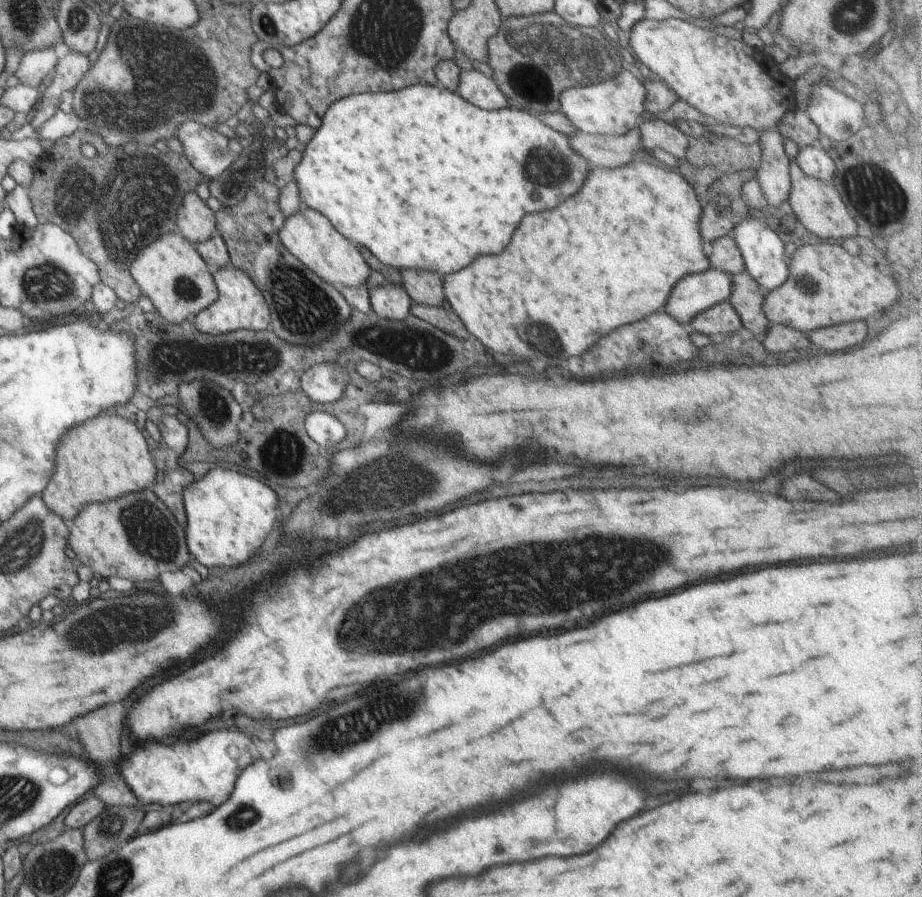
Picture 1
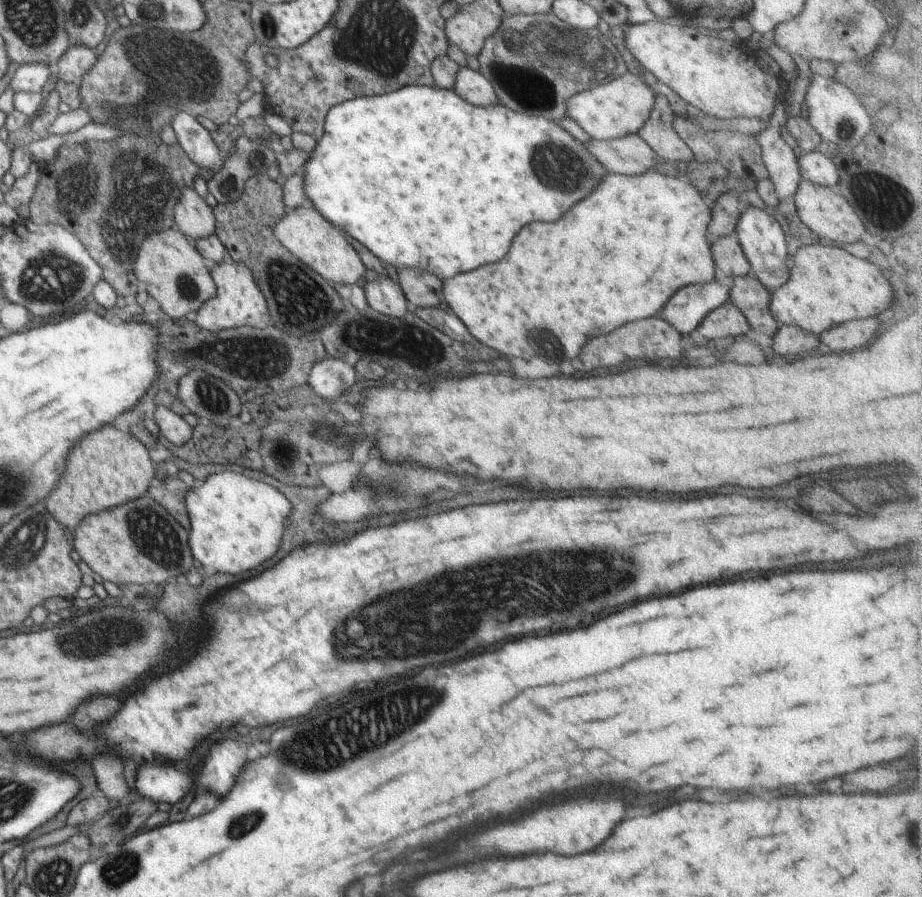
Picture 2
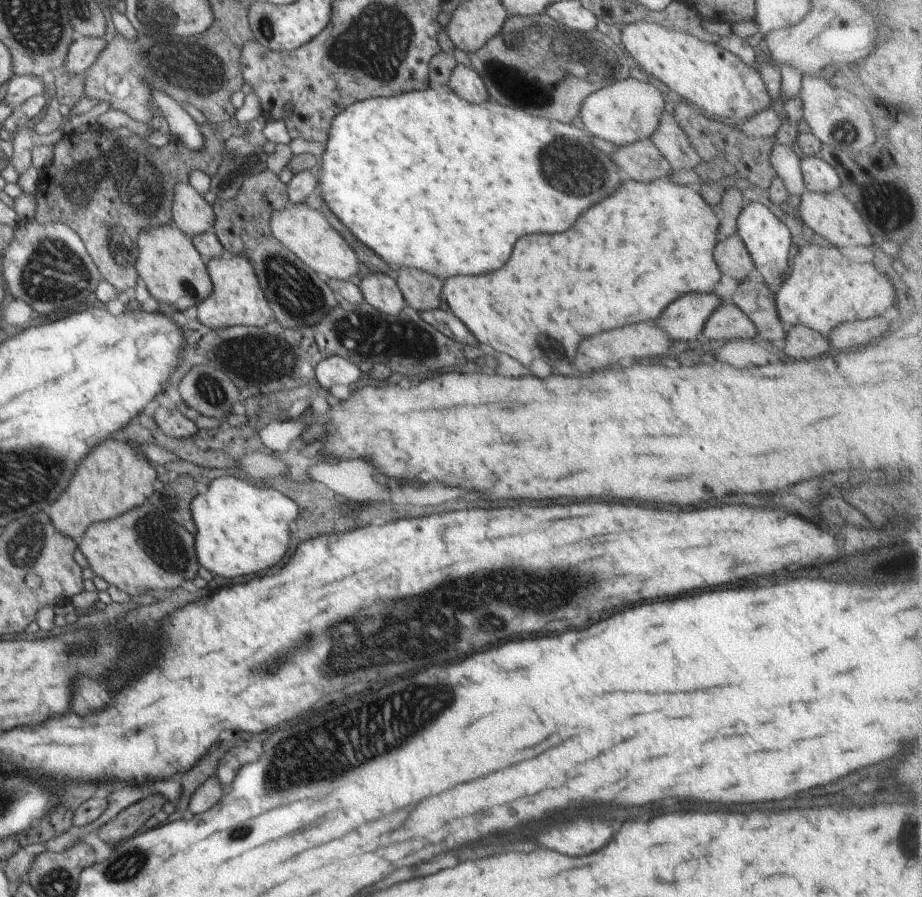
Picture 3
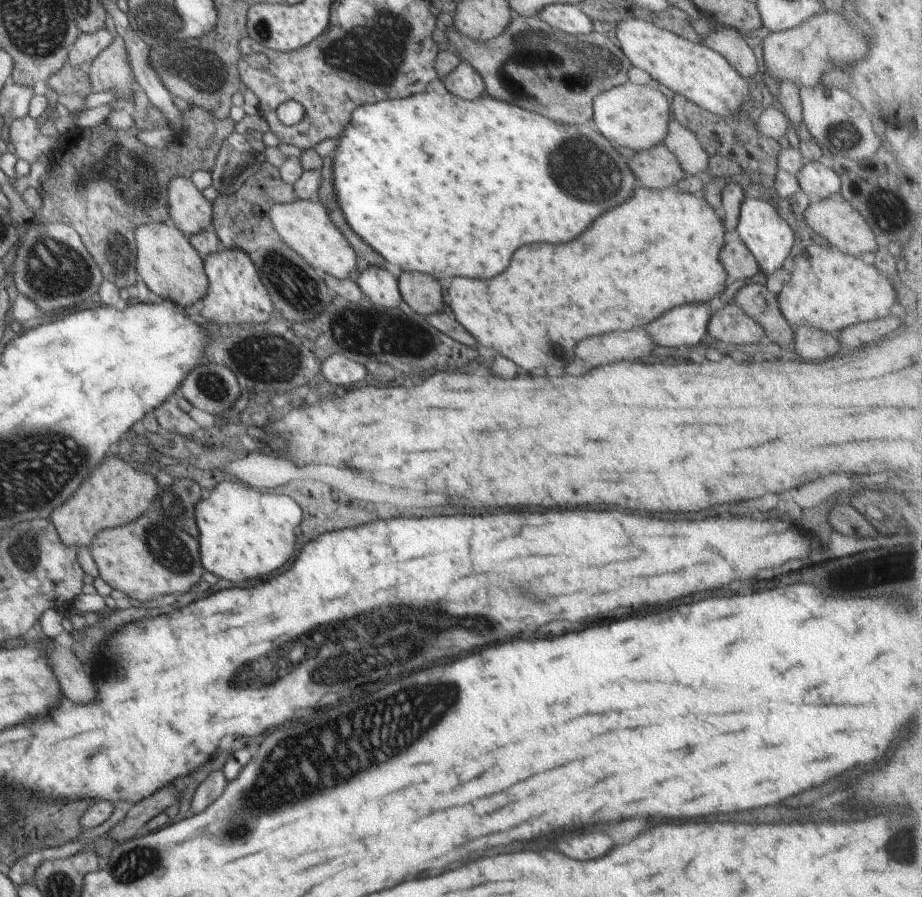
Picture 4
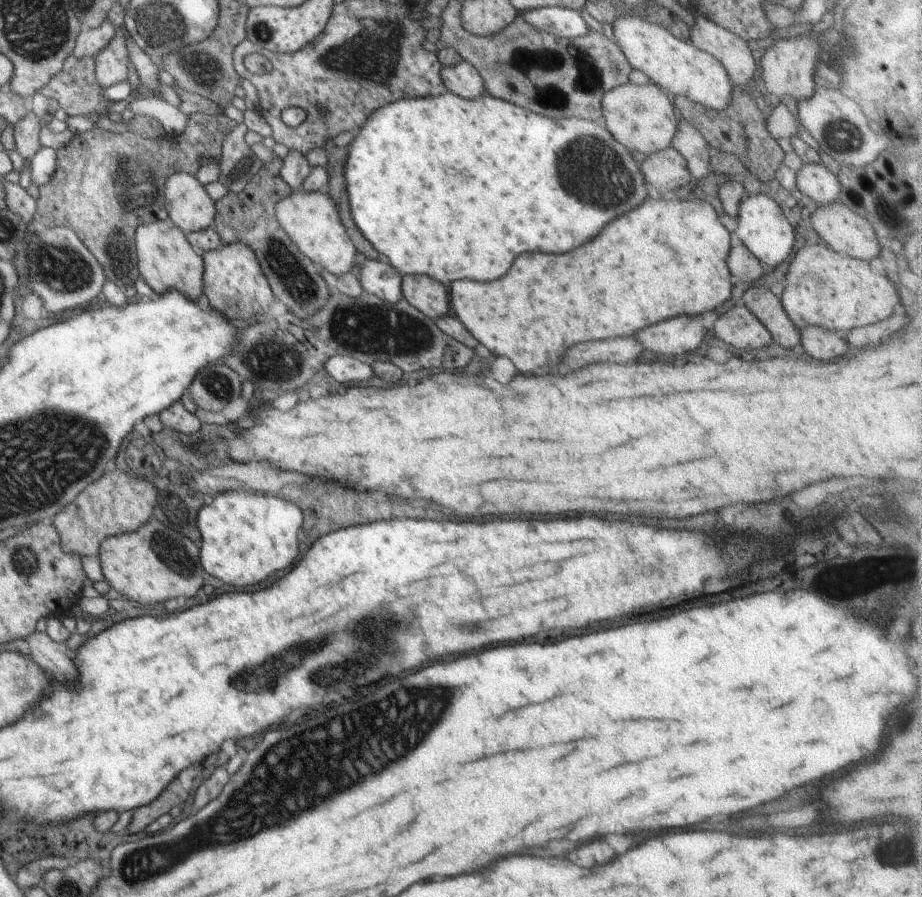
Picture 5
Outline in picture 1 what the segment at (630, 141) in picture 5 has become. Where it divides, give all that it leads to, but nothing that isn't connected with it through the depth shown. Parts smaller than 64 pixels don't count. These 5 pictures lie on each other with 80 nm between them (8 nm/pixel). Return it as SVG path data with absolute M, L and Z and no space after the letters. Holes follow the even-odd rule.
M626 72L622 78L607 79L600 83L576 88L564 89L561 92L558 109L564 113L579 131L602 137L617 137L638 126L645 111L647 90L639 79Z

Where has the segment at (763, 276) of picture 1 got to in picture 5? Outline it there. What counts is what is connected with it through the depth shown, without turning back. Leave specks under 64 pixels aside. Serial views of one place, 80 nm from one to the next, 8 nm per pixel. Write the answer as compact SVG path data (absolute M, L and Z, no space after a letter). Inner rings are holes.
M766 194L746 195L740 201L737 229L735 230L736 236L762 262L762 265L769 270L782 261L788 260L788 254L794 248L797 228L797 222L785 216L780 205Z

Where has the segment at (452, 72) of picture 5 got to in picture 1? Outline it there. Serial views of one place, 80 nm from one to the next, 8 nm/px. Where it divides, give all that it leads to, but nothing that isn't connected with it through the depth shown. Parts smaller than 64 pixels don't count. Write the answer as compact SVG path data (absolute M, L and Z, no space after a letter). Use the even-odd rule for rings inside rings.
M475 69L461 71L457 92L481 109L496 110L508 106L505 94L496 86L494 79Z

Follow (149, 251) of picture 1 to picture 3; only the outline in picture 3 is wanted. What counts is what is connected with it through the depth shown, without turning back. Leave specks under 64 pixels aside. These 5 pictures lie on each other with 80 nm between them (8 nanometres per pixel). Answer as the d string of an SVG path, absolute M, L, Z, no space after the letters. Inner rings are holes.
M177 226L142 229L138 236L138 248L140 254L134 264L137 276L145 282L148 292L160 301L162 308L180 314L210 296L213 284L206 263L191 238Z

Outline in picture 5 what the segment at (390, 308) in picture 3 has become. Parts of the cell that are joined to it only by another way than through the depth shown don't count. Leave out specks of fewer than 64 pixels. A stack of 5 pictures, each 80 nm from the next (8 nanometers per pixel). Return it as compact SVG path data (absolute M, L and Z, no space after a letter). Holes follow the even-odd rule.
M379 259L364 261L360 272L360 284L366 292L372 292L388 302L398 302L403 297L402 275L391 265Z

